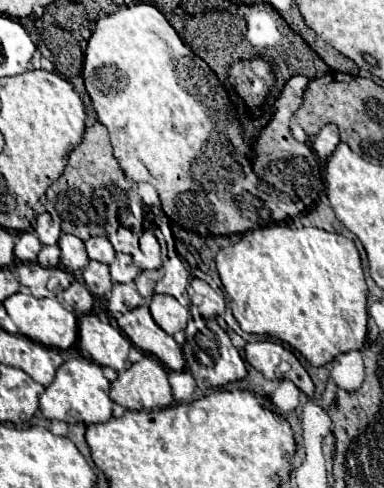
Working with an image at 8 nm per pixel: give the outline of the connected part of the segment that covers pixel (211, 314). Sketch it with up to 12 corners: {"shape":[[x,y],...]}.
{"shape":[[199,279],[189,291],[193,319],[225,313],[225,297]]}

